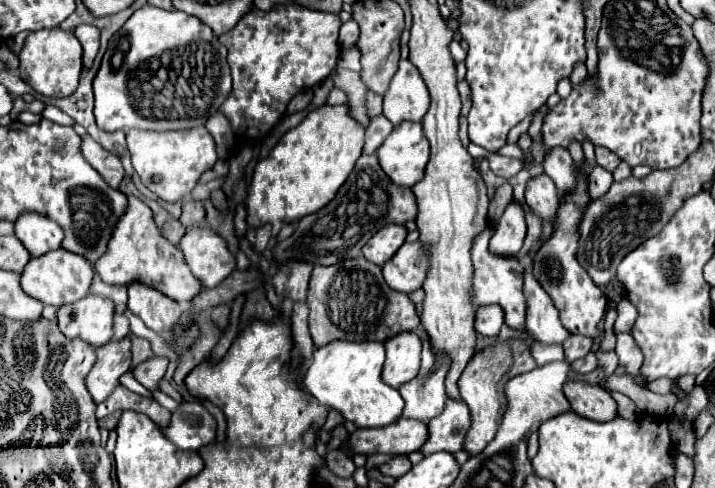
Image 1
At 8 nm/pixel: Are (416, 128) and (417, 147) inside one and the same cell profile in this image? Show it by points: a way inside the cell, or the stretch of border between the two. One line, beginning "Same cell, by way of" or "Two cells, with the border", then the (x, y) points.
Same cell, by way of (406, 148), (416, 150)

